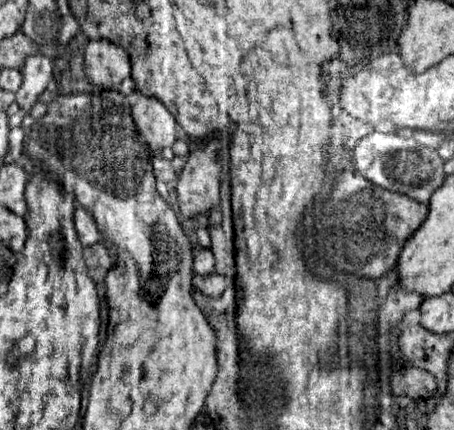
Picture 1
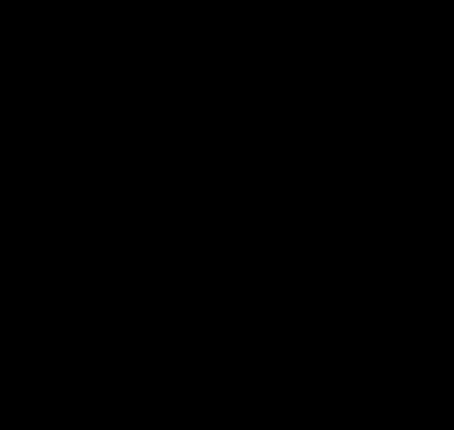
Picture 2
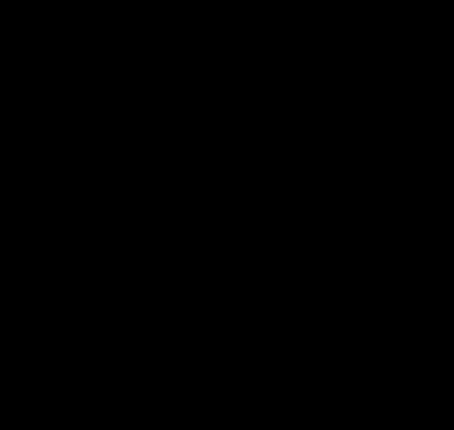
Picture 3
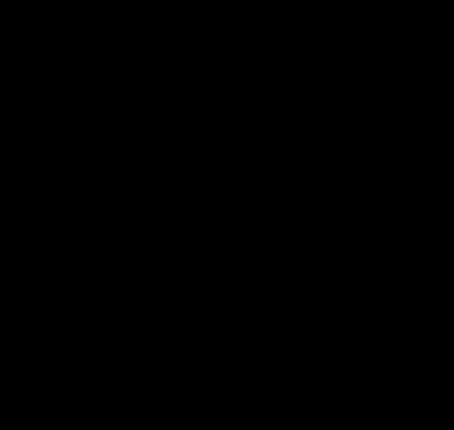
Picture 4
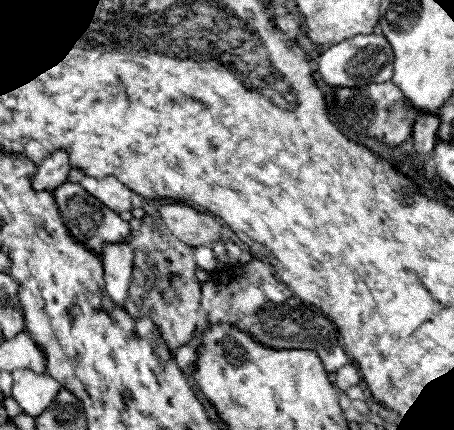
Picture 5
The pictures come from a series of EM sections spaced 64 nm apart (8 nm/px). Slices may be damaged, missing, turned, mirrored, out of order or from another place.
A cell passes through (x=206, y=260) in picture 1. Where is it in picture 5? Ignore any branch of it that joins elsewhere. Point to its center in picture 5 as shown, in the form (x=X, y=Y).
(x=204, y=259)

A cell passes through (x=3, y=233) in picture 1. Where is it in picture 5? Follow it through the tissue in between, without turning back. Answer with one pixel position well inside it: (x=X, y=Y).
(x=32, y=393)

